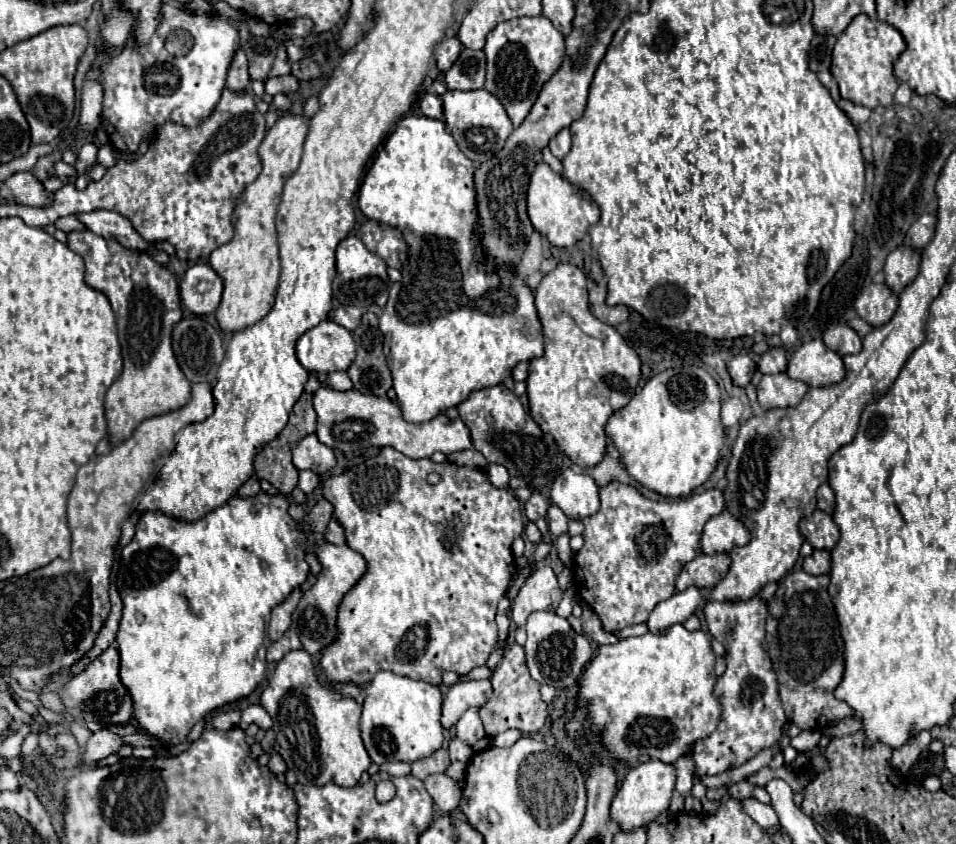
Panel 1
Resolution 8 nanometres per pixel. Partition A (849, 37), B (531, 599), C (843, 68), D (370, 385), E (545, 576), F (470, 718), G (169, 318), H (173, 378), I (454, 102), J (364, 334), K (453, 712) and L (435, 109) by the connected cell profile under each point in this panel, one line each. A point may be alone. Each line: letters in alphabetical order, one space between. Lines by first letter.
A C
B E
D J
F
G H
I
K
L

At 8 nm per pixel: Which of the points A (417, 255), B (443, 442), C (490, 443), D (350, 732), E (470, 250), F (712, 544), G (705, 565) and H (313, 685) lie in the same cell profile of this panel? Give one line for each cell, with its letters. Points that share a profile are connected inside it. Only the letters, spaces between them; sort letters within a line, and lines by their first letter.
A E
B
C
D H
F
G

